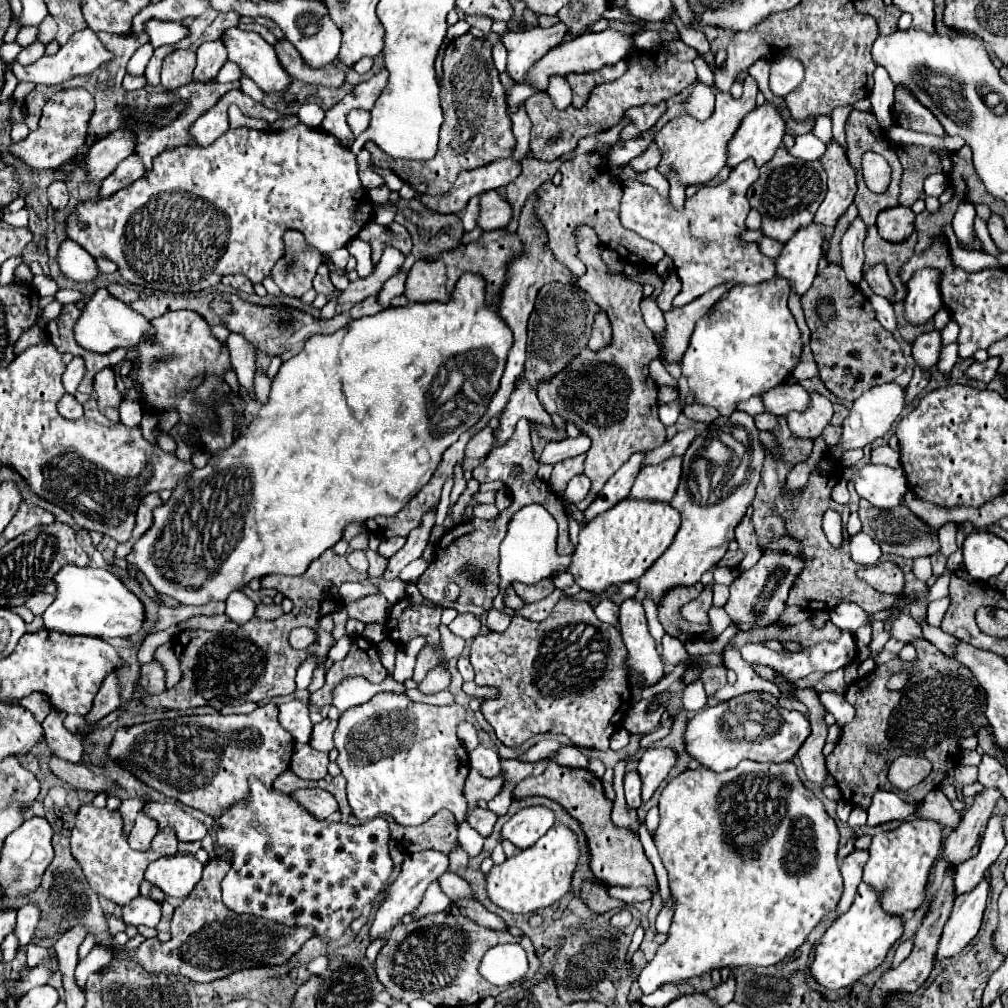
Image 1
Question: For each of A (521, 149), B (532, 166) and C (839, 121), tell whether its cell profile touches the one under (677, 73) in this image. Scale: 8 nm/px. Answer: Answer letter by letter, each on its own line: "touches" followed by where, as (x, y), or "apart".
A: touches (530, 128)
B: touches (549, 161)
C: apart

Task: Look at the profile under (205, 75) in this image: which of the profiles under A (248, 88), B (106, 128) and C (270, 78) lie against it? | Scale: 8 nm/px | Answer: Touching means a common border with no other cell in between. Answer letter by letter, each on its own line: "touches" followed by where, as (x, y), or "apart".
A: apart
B: touches (203, 82)
C: touches (225, 48)

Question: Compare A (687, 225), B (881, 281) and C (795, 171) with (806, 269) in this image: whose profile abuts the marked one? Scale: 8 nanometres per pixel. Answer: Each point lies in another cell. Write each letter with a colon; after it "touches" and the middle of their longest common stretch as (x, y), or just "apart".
A: touches (774, 267)
B: apart
C: touches (797, 231)

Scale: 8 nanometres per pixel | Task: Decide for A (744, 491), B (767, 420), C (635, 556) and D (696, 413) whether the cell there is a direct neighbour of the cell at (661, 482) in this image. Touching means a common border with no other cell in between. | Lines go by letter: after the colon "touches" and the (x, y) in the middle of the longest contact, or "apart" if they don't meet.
A: touches (678, 484)
B: apart
C: touches (648, 500)
D: apart

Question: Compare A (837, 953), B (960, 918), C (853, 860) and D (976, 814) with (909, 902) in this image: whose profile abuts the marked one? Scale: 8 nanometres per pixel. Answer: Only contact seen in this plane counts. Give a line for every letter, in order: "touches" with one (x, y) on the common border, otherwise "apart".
A: touches (879, 900)
B: apart
C: touches (864, 866)
D: touches (941, 849)

